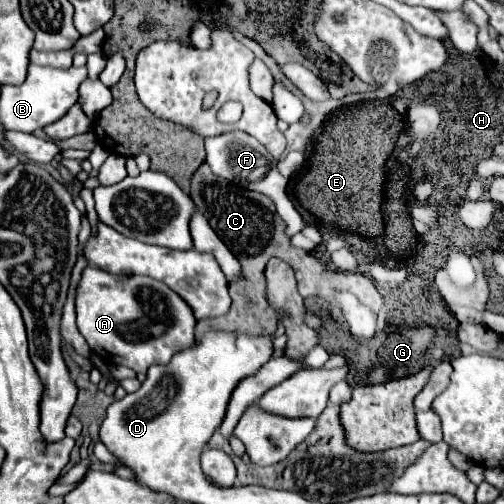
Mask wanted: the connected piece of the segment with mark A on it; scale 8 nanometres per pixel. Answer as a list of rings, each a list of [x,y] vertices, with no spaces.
[[[86,266],[76,292],[76,314],[76,324],[80,328],[80,334],[90,344],[90,350],[98,354],[104,362],[126,364],[134,372],[146,372],[154,364],[168,364],[176,352],[194,344],[196,318],[192,308],[164,282],[150,276],[118,276],[96,266]]]

